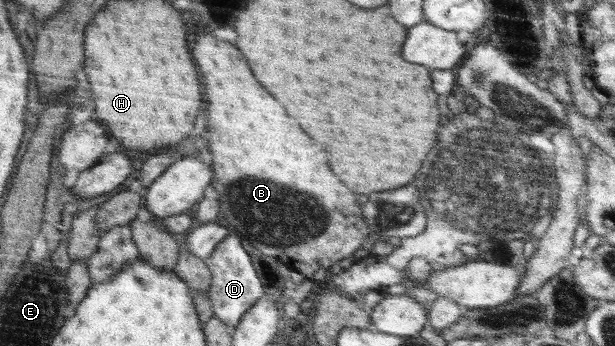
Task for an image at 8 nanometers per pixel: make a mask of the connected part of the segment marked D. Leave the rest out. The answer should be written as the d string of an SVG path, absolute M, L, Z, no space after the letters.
M229 234L224 237L213 250L213 253L204 260L212 275L211 285L208 289L208 297L212 303L212 318L226 324L227 327L235 329L241 322L246 311L264 296L263 284L253 267L251 256L248 254L246 245L241 245L239 237Z

